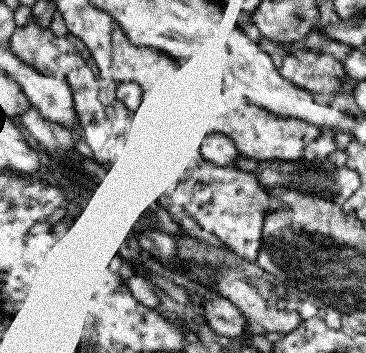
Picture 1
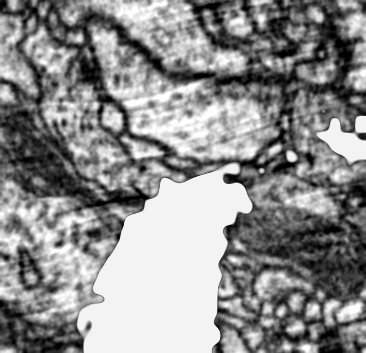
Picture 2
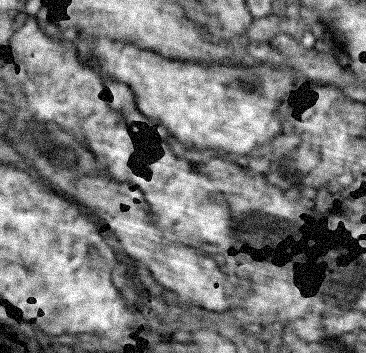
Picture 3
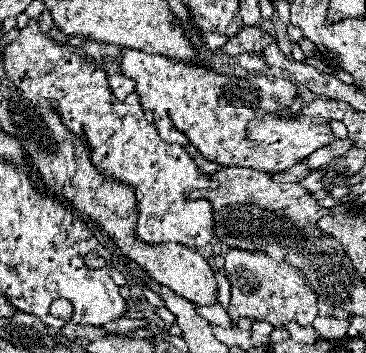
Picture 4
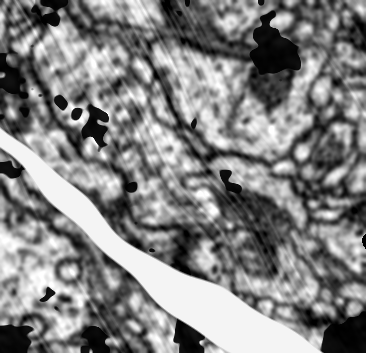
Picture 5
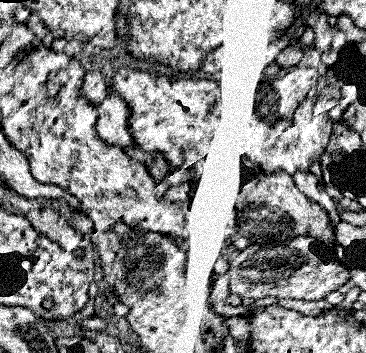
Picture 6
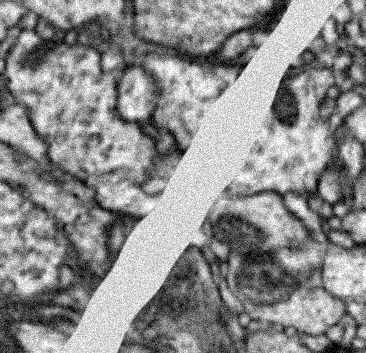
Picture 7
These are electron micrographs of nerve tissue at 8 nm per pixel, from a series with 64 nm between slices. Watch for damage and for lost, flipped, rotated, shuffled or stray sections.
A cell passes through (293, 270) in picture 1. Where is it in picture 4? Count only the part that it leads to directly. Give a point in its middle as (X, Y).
(256, 213)

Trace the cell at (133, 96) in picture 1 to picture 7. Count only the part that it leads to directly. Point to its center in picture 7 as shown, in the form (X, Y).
(112, 60)

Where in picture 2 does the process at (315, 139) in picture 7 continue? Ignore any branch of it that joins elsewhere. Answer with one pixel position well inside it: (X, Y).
(238, 122)

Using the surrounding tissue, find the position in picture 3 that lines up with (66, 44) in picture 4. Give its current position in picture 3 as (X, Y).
(62, 42)

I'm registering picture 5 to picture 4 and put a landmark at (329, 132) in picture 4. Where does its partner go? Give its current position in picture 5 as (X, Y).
(311, 106)

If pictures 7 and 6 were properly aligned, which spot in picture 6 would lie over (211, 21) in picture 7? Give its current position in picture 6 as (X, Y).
(185, 39)

